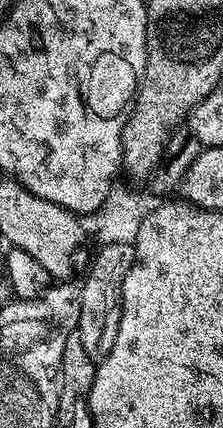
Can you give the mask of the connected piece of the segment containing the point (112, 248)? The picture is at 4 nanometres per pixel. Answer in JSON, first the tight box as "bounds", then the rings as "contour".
{"bounds":[78,243,134,363],"contour":[[[126,243],[101,244],[87,266],[88,278],[79,286],[81,295],[81,317],[78,332],[86,355],[97,363],[104,361],[114,351],[114,339],[118,339],[120,322],[120,288],[124,282],[126,259],[134,253],[132,245]]]}

